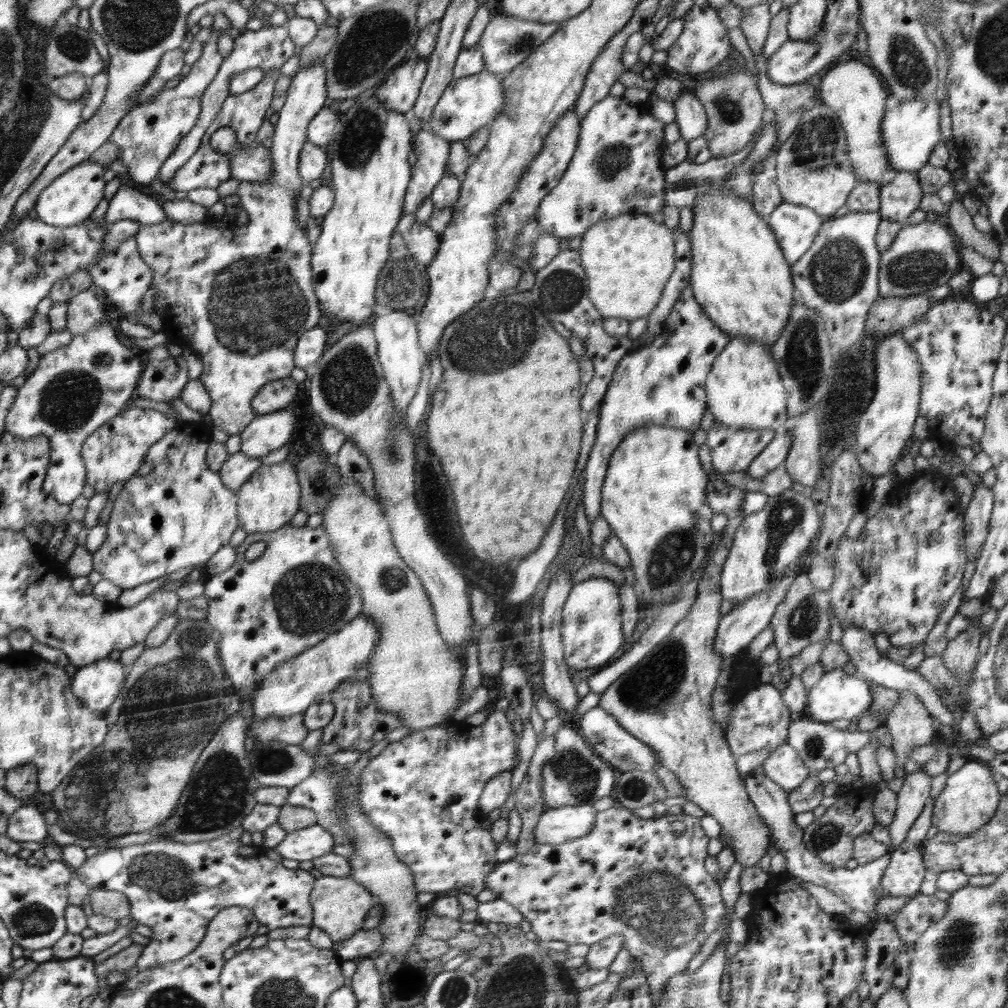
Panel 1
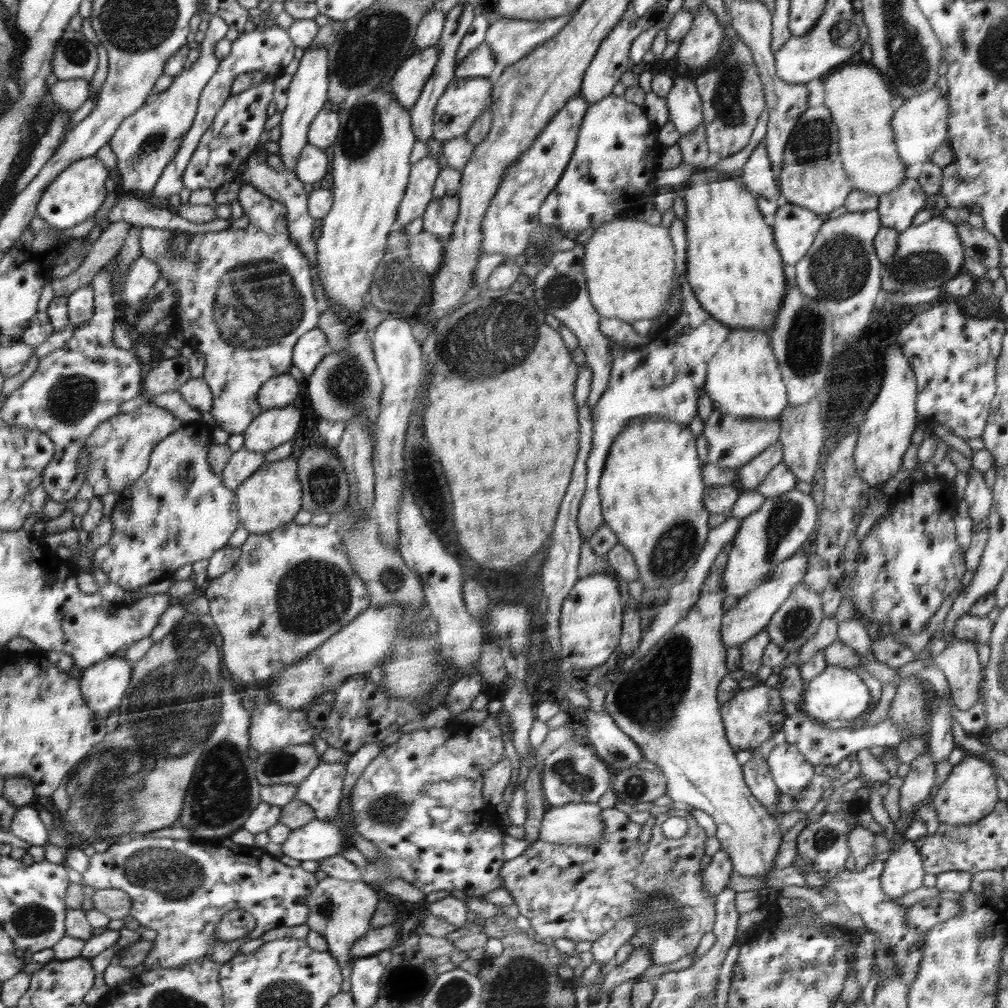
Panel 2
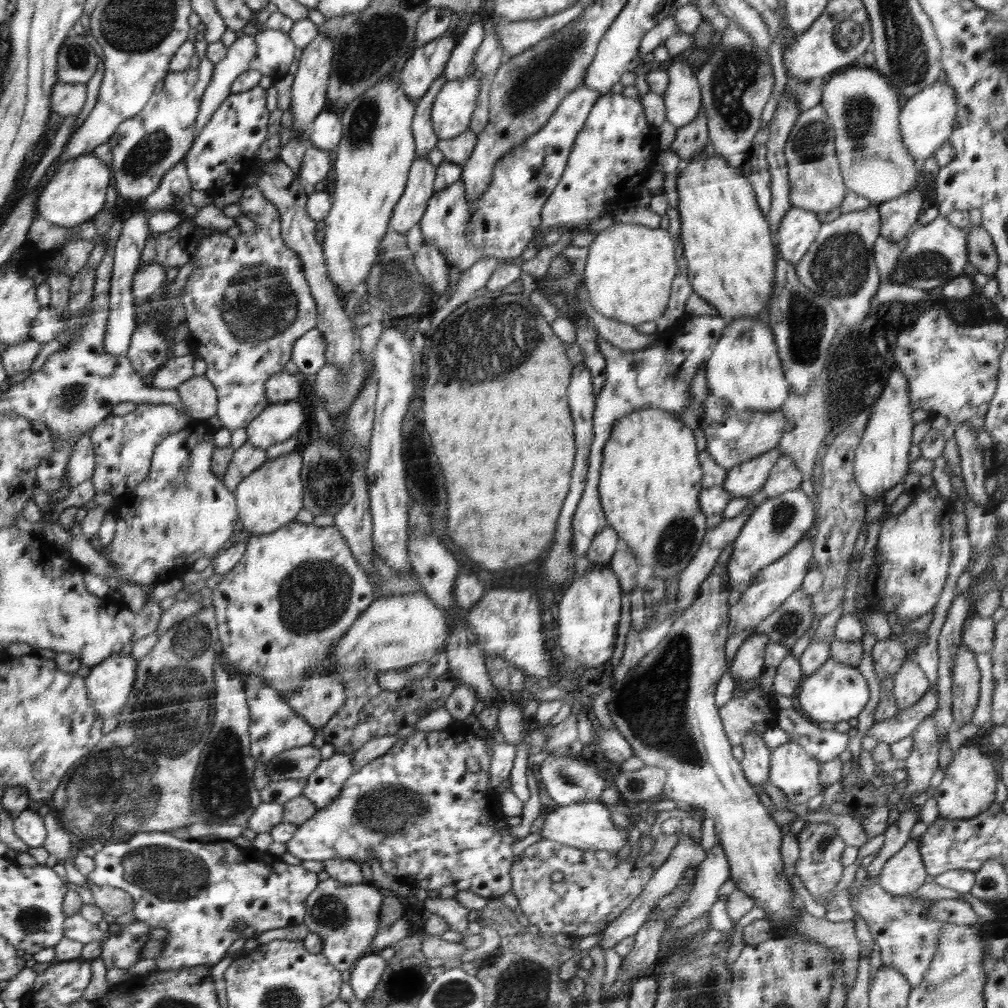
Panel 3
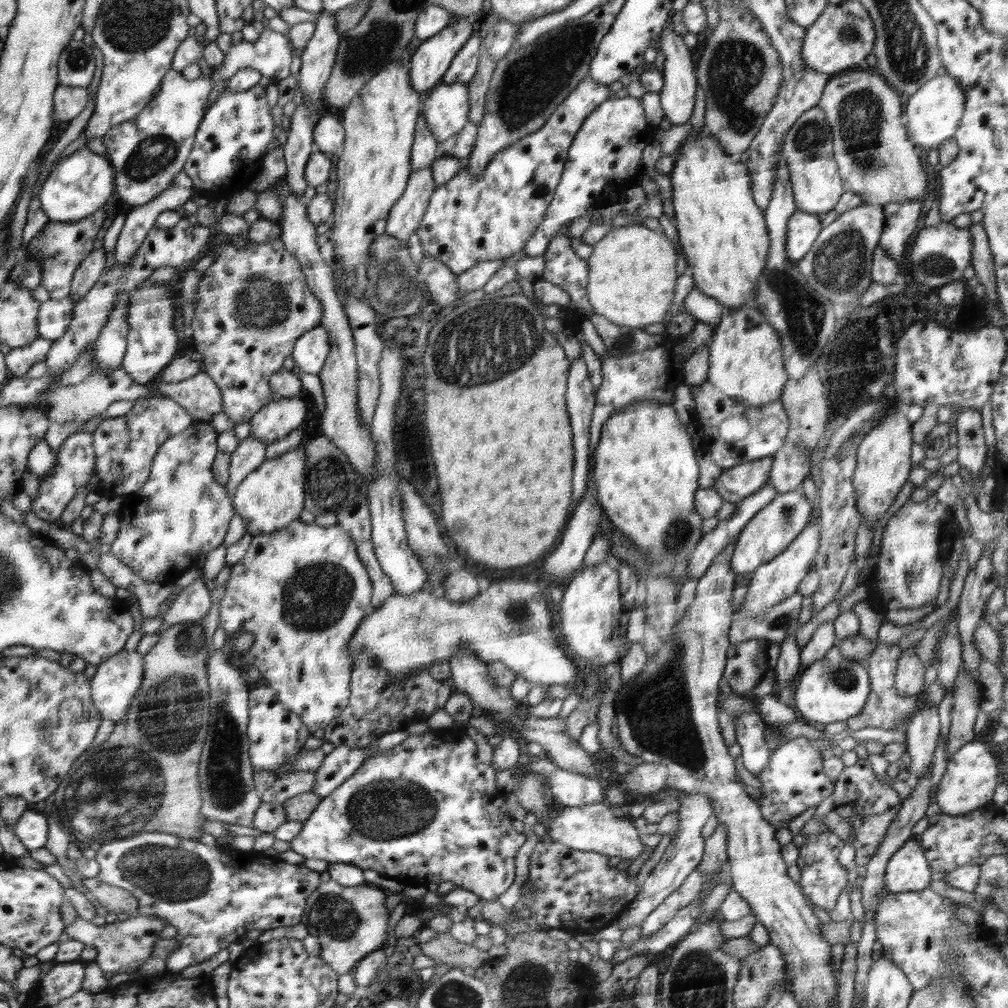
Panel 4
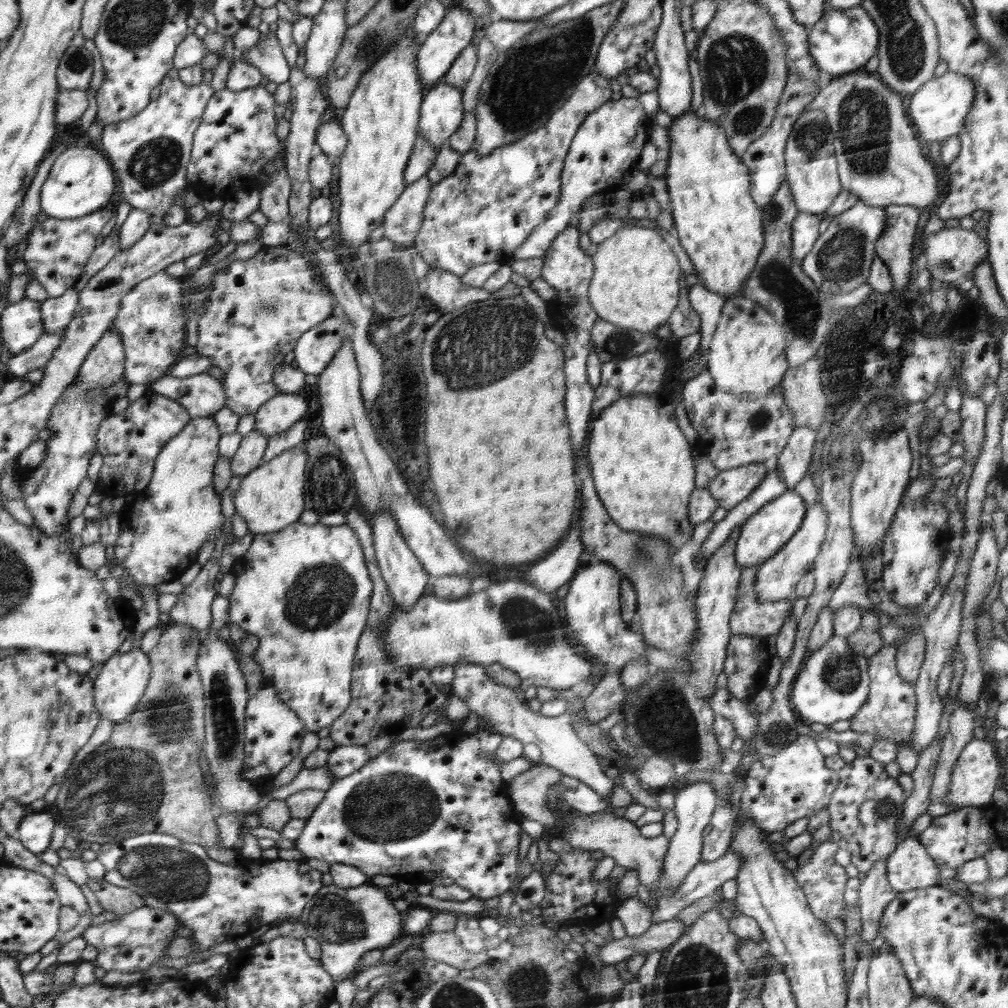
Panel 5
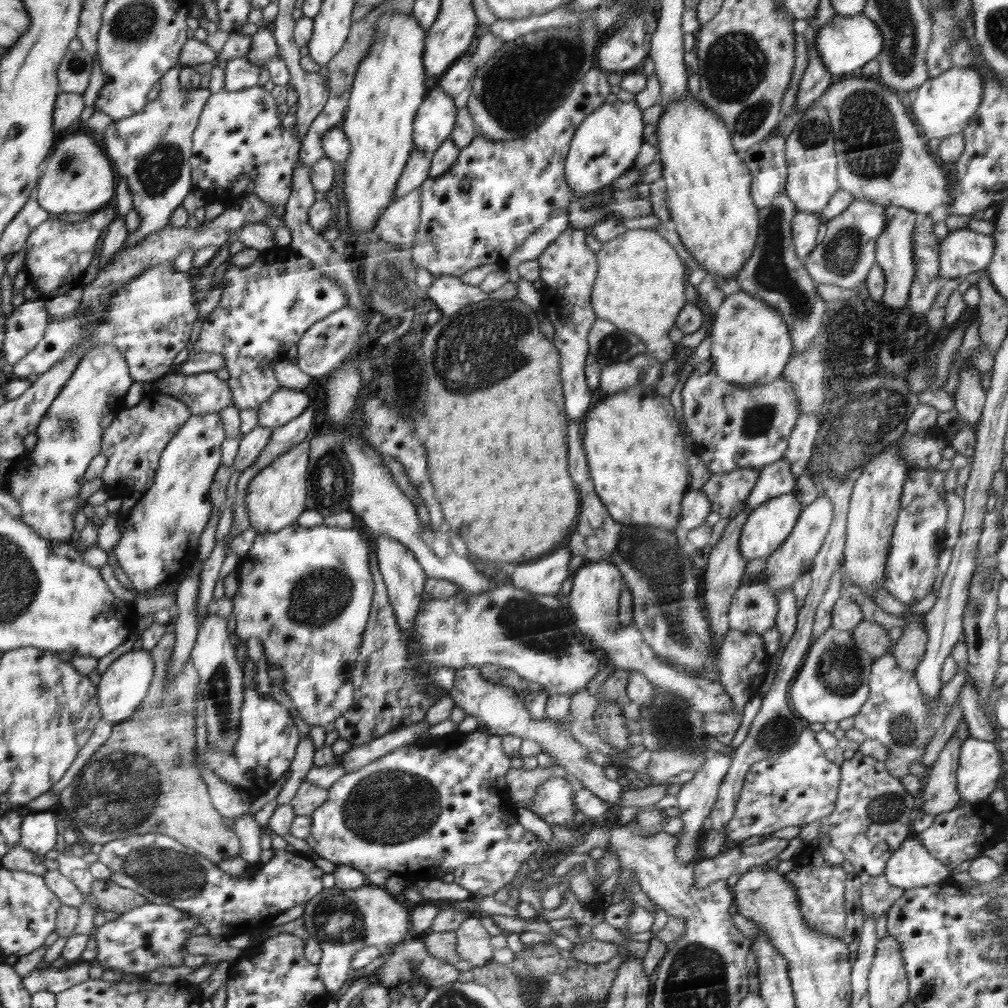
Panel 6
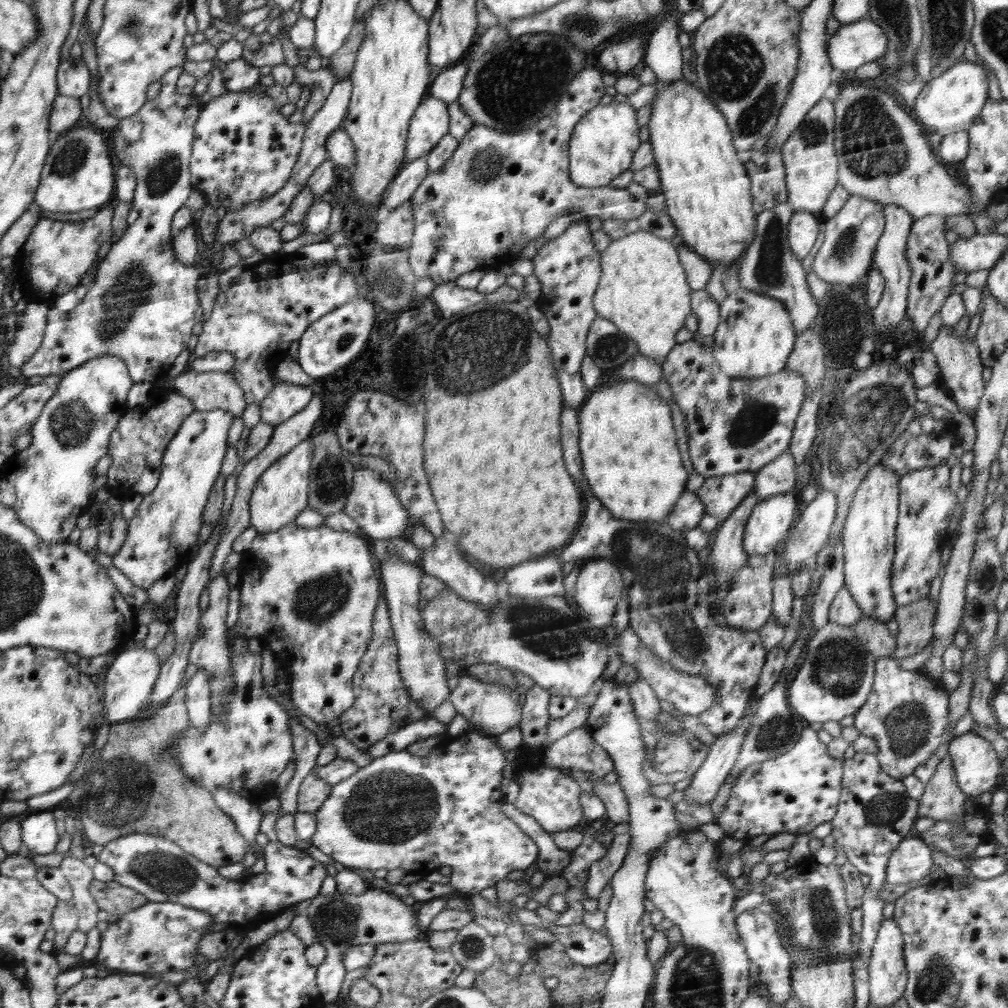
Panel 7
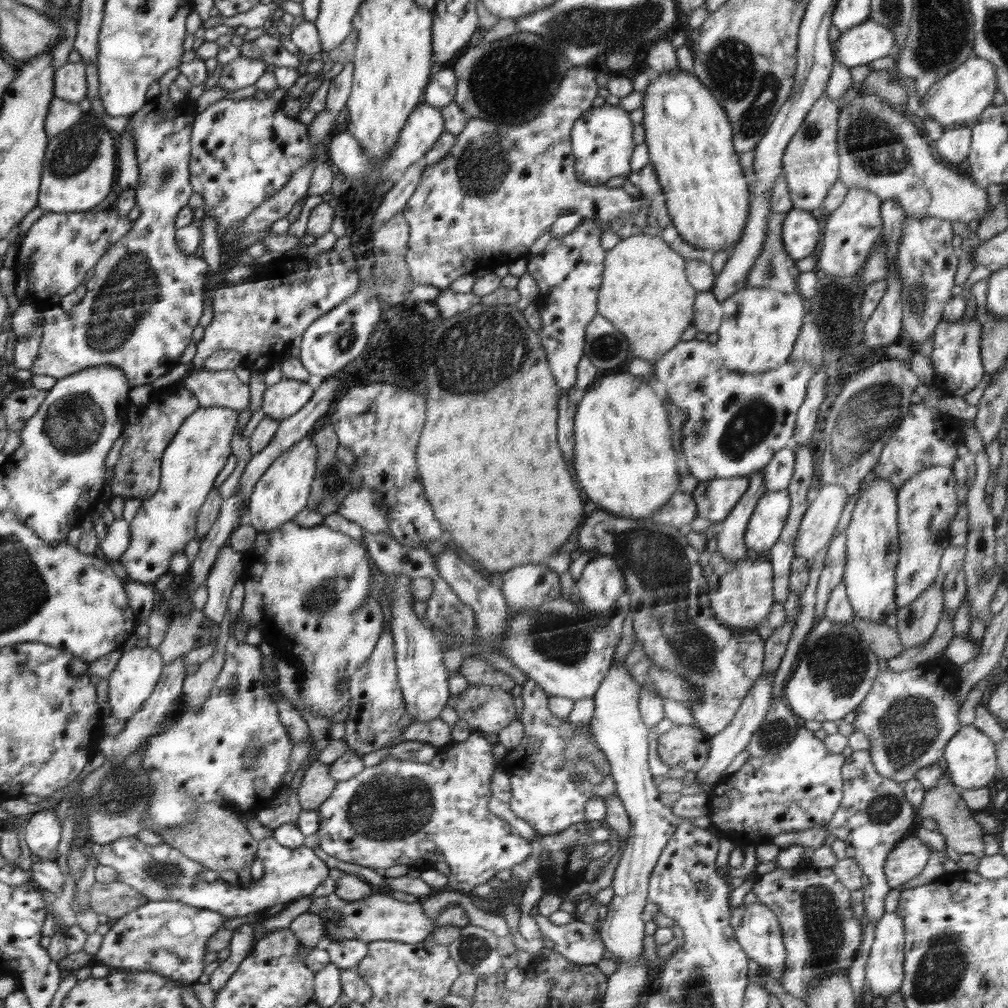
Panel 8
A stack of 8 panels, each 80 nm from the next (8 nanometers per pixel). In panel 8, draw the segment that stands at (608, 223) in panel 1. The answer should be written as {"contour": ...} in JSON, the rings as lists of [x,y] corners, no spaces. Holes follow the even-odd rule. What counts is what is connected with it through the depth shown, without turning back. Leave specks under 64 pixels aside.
{"contour":[[[637,234],[621,239],[607,252],[606,271],[597,299],[597,314],[609,320],[625,336],[630,358],[658,360],[681,342],[680,336],[693,324],[696,289],[688,282],[685,259],[657,236]]]}

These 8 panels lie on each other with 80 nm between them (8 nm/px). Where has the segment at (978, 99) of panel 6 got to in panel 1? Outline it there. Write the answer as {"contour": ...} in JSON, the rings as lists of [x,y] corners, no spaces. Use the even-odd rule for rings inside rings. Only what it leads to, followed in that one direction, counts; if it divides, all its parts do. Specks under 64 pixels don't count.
{"contour":[[[936,95],[929,98],[917,98],[904,101],[894,110],[886,110],[884,119],[880,121],[880,138],[884,152],[895,172],[919,171],[928,164],[928,159],[936,145],[941,143],[940,128],[941,104]]]}

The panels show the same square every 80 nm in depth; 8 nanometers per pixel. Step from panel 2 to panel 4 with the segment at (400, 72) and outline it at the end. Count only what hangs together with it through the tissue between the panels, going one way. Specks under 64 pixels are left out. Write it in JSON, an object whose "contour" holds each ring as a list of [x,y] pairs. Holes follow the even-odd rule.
{"contour":[[[458,19],[449,22],[437,35],[416,43],[410,59],[413,89],[420,92],[434,90],[471,35],[472,26],[466,20]]]}

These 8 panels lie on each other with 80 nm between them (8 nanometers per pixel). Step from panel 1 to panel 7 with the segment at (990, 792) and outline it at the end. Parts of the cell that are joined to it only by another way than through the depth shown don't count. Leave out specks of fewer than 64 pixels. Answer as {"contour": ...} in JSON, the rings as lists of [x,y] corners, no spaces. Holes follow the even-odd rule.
{"contour":[[[972,733],[956,736],[948,745],[957,785],[966,796],[996,789],[1001,760],[988,740]]]}

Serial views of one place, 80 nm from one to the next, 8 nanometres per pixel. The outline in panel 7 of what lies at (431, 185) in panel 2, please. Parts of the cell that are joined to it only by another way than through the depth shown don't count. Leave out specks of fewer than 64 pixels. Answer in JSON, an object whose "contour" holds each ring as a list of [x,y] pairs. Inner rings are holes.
{"contour":[[[411,200],[390,211],[388,218],[378,223],[375,232],[376,242],[384,245],[387,251],[408,250],[414,236],[414,204]]]}

